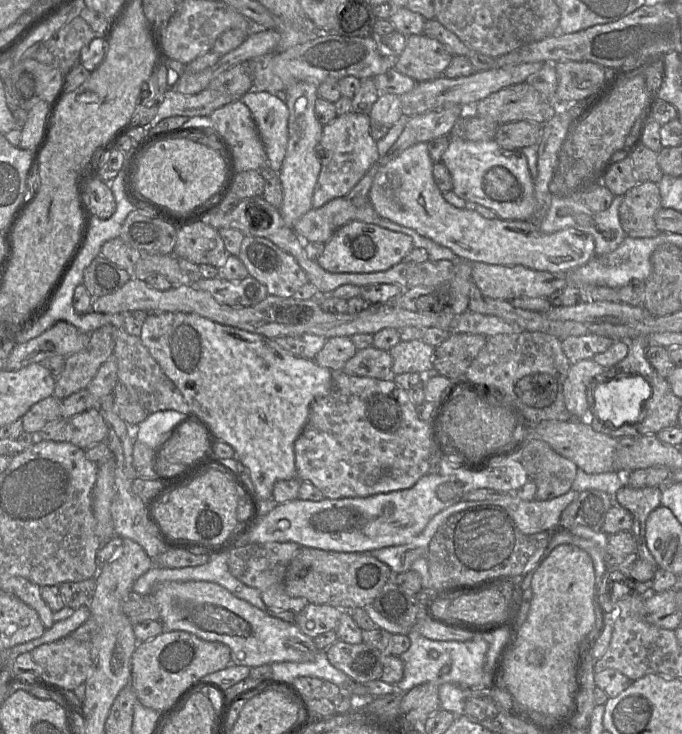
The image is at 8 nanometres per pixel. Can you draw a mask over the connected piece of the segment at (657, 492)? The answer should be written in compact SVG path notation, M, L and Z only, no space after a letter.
M622 486L614 496L615 504L627 509L633 516L630 532L636 539L636 555L642 557L654 568L659 566L650 552L645 538L645 525L649 514L661 505L662 487L632 488Z

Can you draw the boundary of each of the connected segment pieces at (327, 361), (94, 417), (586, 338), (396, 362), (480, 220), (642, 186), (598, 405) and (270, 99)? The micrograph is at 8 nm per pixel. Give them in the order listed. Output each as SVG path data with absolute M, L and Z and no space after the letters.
M332 337L326 340L314 360L318 365L328 368L332 372L339 372L345 363L355 355L356 351L350 337Z
M89 409L75 415L68 421L71 426L70 443L78 448L86 450L106 441L108 427L96 409Z
M596 334L569 336L562 340L562 349L572 365L580 360L592 359L606 351L613 342L609 337Z
M422 339L400 341L389 350L392 357L392 375L402 373L424 374L433 368L435 347Z
M425 142L408 147L394 158L382 161L380 159L369 191L369 201L376 213L382 218L415 230L421 236L452 250L458 259L472 263L522 265L533 270L557 273L573 270L586 264L594 257L595 241L589 233L575 228L566 228L555 233L545 234L532 221L503 220L499 217L487 219L474 210L459 209L449 204L444 200L442 192L434 182L433 164Z
M639 182L623 196L619 207L621 227L627 236L651 238L660 233L655 214L662 208L658 183Z
M641 375L617 377L593 383L593 410L615 426L637 422L652 387Z
M251 90L241 98L250 110L267 155L267 168L278 173L288 143L289 111L285 102L266 91Z

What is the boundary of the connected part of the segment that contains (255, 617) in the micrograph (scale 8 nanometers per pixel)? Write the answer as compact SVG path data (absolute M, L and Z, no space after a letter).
M169 582L159 587L153 596L164 631L186 631L206 641L221 642L230 648L234 665L252 668L275 662L311 662L320 652L314 638L305 635L295 623L270 616L219 584Z

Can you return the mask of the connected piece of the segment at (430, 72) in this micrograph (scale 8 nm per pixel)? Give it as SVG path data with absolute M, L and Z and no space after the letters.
M422 34L406 37L402 53L395 59L394 68L417 83L434 80L443 75L453 54L438 40Z

